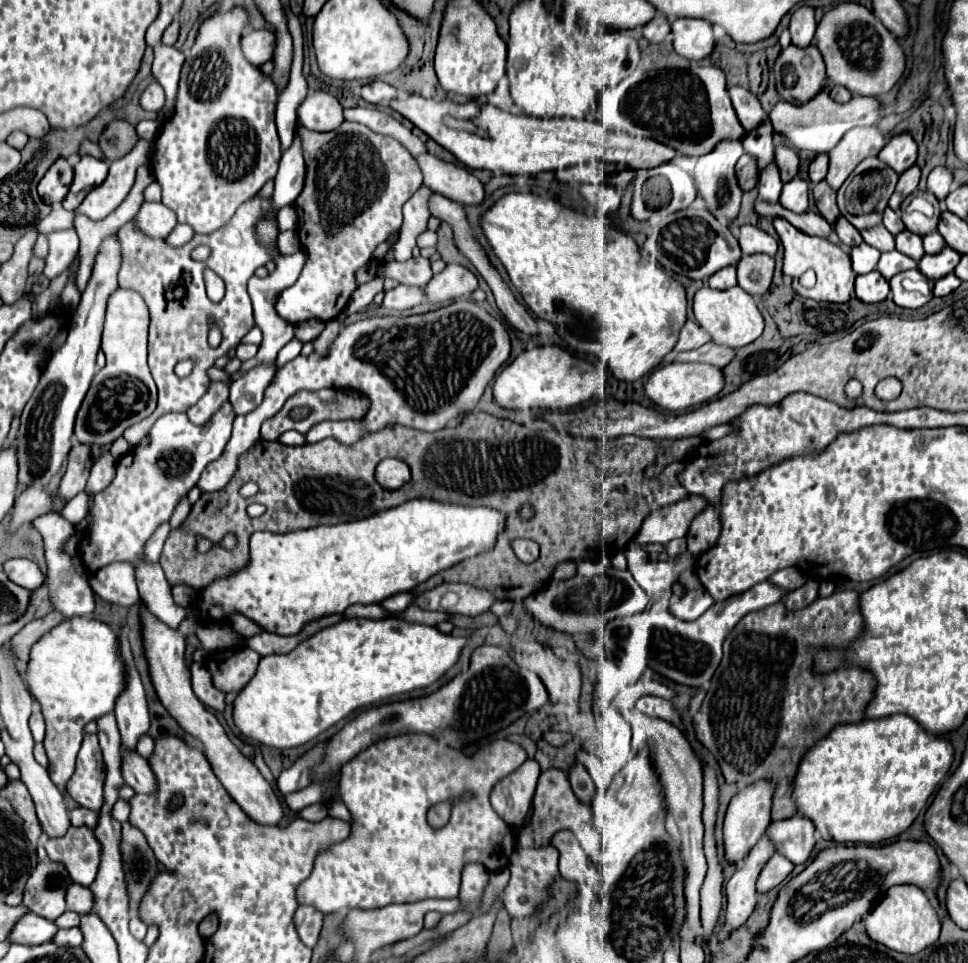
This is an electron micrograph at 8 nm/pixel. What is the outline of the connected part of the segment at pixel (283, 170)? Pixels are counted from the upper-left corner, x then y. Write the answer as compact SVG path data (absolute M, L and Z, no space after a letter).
M297 140L297 144L291 144L291 148L285 150L281 156L279 172L275 176L275 188L271 194L275 210L281 210L283 206L295 202L297 194L303 188L303 178L305 178L305 160L301 144Z

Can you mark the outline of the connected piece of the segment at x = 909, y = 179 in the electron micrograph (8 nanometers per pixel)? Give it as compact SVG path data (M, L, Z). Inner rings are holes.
M911 166L911 168L907 168L905 172L901 172L901 174L899 174L899 180L897 180L897 186L895 186L895 192L891 194L887 206L893 208L893 210L897 210L899 204L901 204L901 200L903 200L905 196L909 196L909 194L917 188L919 176L921 176L919 166Z

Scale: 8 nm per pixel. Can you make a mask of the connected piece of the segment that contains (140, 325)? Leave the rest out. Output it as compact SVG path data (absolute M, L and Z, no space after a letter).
M115 290L107 302L101 344L107 364L95 374L75 420L75 436L81 444L91 448L113 444L129 426L141 422L155 410L157 388L147 366L147 328L149 310L143 298L133 290Z

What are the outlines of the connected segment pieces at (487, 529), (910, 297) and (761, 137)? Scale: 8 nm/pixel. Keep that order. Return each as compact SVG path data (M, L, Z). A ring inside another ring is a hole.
M415 498L407 500L401 506L381 510L369 518L337 526L315 526L289 534L255 532L251 536L249 566L239 574L233 574L225 580L215 580L215 584L209 584L205 590L201 590L199 598L195 600L195 608L199 612L199 620L203 622L217 620L217 610L221 616L241 612L267 632L279 636L295 636L303 630L305 622L341 614L353 604L379 604L393 594L411 592L413 588L417 588L417 584L427 582L433 574L451 568L461 560L473 558L481 552L489 552L491 548L495 548L499 534L505 530L505 520L507 516L495 508L461 506Z
M905 270L905 272L899 272L895 274L889 284L891 284L891 296L893 296L893 302L901 308L921 308L925 302L929 302L927 296L921 296L919 292L907 292L903 286L901 286L901 280L903 278L911 278L911 280L923 280L921 272L919 270Z
M765 120L759 128L751 130L745 134L745 138L741 140L743 142L743 150L747 154L751 154L753 158L757 158L757 164L759 168L771 164L775 160L775 154L773 154L773 128L771 128L771 122Z

